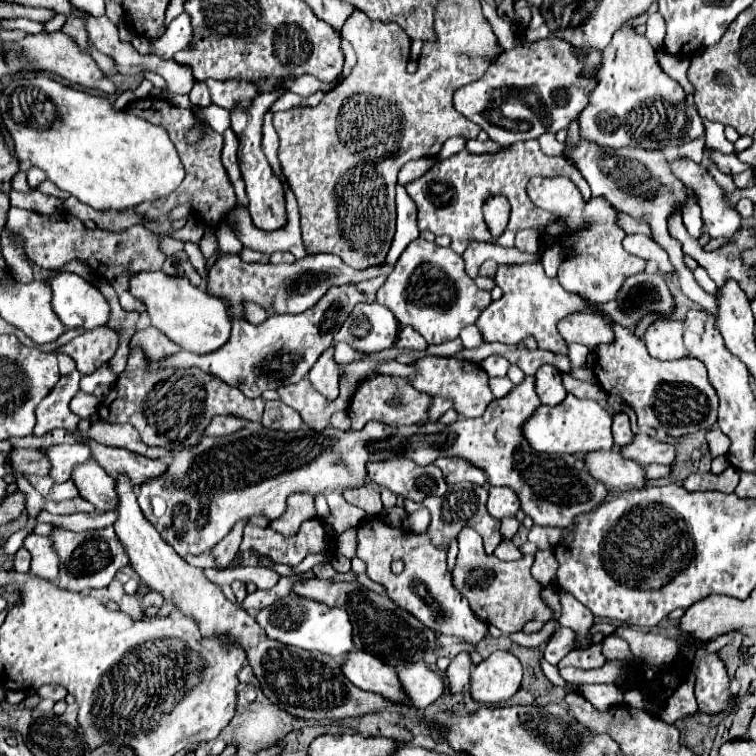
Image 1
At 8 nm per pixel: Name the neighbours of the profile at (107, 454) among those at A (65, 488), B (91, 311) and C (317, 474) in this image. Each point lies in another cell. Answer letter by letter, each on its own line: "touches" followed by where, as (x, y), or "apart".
A: apart
B: apart
C: touches (154, 476)

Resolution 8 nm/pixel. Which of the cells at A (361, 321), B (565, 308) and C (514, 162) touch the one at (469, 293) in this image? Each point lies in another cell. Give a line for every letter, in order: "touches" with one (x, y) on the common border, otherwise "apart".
A: touches (388, 310)
B: touches (481, 312)
C: touches (454, 251)

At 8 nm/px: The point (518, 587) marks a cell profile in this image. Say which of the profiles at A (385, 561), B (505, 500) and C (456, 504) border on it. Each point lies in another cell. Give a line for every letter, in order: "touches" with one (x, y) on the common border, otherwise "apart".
A: touches (467, 601)
B: apart
C: touches (478, 534)

